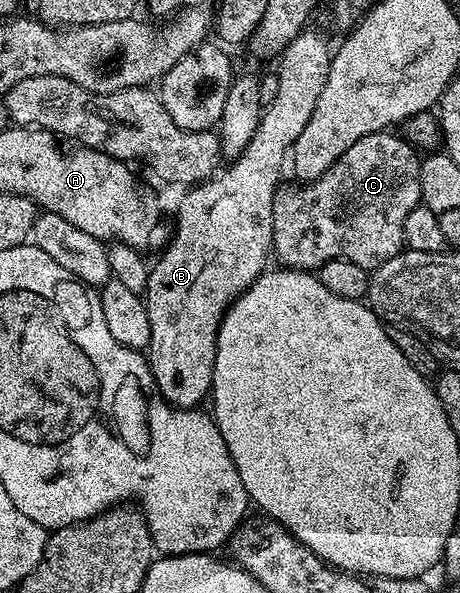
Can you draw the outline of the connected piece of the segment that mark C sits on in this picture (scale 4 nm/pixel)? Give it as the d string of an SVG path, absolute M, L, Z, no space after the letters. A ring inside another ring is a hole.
M376 131L369 136L367 145L358 145L347 149L343 157L339 157L330 165L321 178L314 179L302 193L297 187L282 186L273 196L273 246L271 255L278 259L282 268L290 271L308 271L320 269L332 259L346 259L370 273L379 265L391 261L405 247L403 237L403 221L407 221L407 213L421 203L419 189L419 169L421 159L412 143L406 143L400 134L389 131ZM305 207L337 207L337 221L327 213L327 229L313 229L313 217L305 211Z

